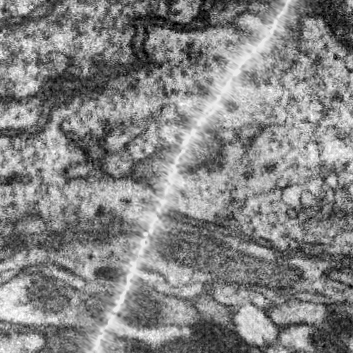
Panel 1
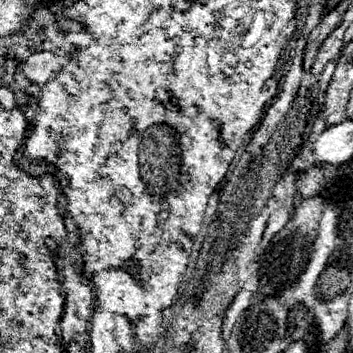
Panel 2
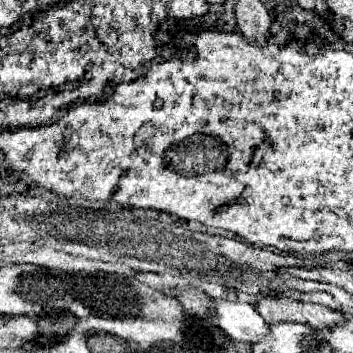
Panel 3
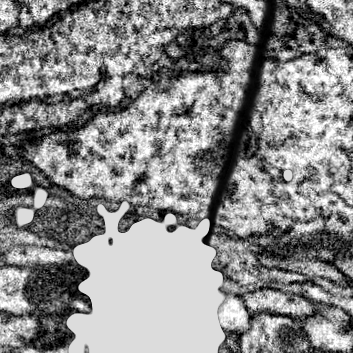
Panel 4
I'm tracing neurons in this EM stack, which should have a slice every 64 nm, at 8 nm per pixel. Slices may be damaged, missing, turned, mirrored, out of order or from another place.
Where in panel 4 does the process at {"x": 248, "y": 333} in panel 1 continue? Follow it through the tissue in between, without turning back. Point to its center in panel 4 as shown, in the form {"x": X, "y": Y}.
{"x": 228, "y": 313}

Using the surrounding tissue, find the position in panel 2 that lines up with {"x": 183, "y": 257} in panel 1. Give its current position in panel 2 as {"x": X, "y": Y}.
{"x": 262, "y": 193}

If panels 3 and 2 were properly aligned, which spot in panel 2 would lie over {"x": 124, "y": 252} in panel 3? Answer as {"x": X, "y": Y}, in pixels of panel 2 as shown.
{"x": 238, "y": 245}

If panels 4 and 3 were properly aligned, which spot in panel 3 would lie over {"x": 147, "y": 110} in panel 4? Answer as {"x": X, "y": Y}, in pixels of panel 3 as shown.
{"x": 133, "y": 105}

